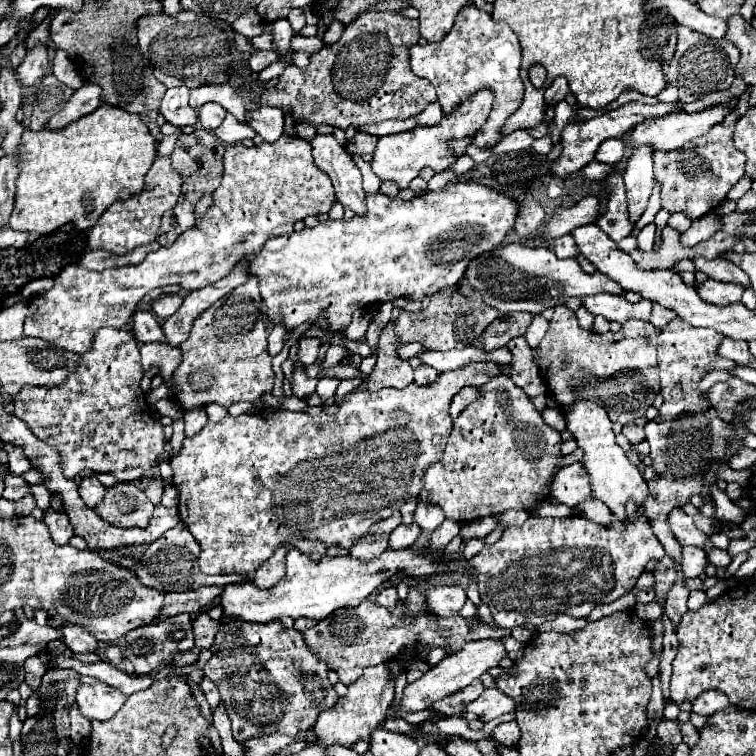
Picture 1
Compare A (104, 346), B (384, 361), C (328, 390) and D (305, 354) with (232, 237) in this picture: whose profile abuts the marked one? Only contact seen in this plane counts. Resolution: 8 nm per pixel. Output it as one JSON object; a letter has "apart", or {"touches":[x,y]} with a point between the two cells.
{"A":{"touches":[97,331]},"B":"apart","C":"apart","D":"apart"}

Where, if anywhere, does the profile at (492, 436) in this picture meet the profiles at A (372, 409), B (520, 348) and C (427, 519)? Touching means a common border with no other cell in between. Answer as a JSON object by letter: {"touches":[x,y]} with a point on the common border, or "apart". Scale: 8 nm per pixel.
{"A":{"touches":[436,460]},"B":{"touches":[524,392]},"C":{"touches":[435,504]}}

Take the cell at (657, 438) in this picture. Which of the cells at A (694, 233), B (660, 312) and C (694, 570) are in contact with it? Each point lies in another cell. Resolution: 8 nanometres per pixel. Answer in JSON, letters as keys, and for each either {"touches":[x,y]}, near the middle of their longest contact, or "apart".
{"A":"apart","B":{"touches":[669,323]},"C":{"touches":[680,564]}}

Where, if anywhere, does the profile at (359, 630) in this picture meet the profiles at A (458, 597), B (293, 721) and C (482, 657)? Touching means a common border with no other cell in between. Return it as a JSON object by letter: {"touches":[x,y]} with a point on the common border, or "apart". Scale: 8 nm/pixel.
{"A":{"touches":[431,613]},"B":{"touches":[313,651]},"C":{"touches":[459,649]}}

